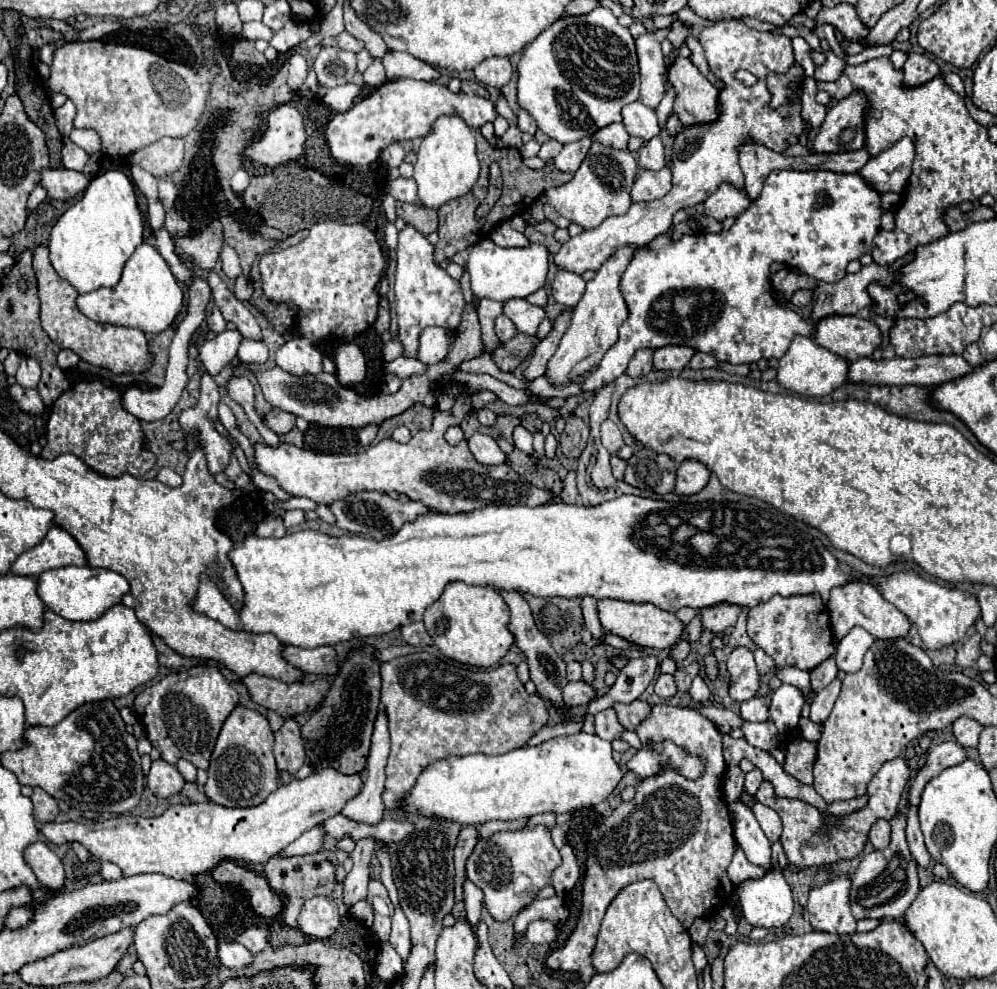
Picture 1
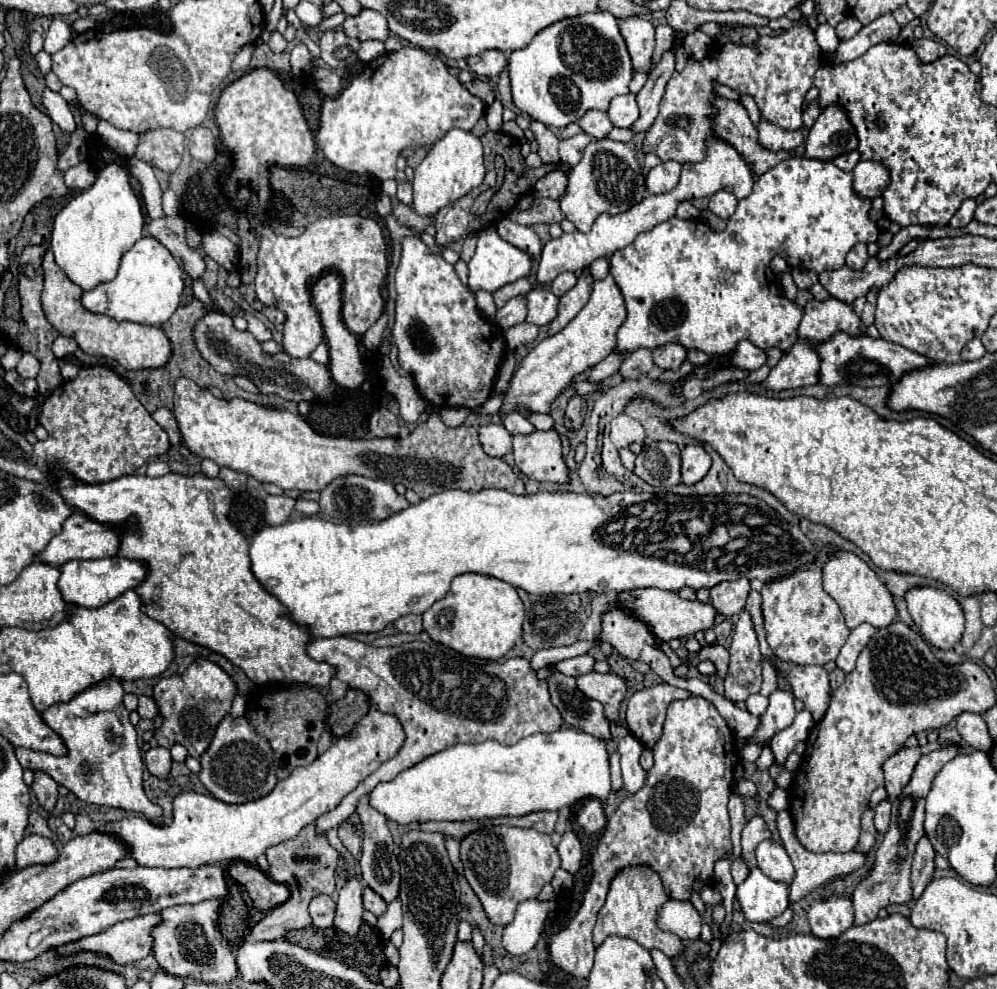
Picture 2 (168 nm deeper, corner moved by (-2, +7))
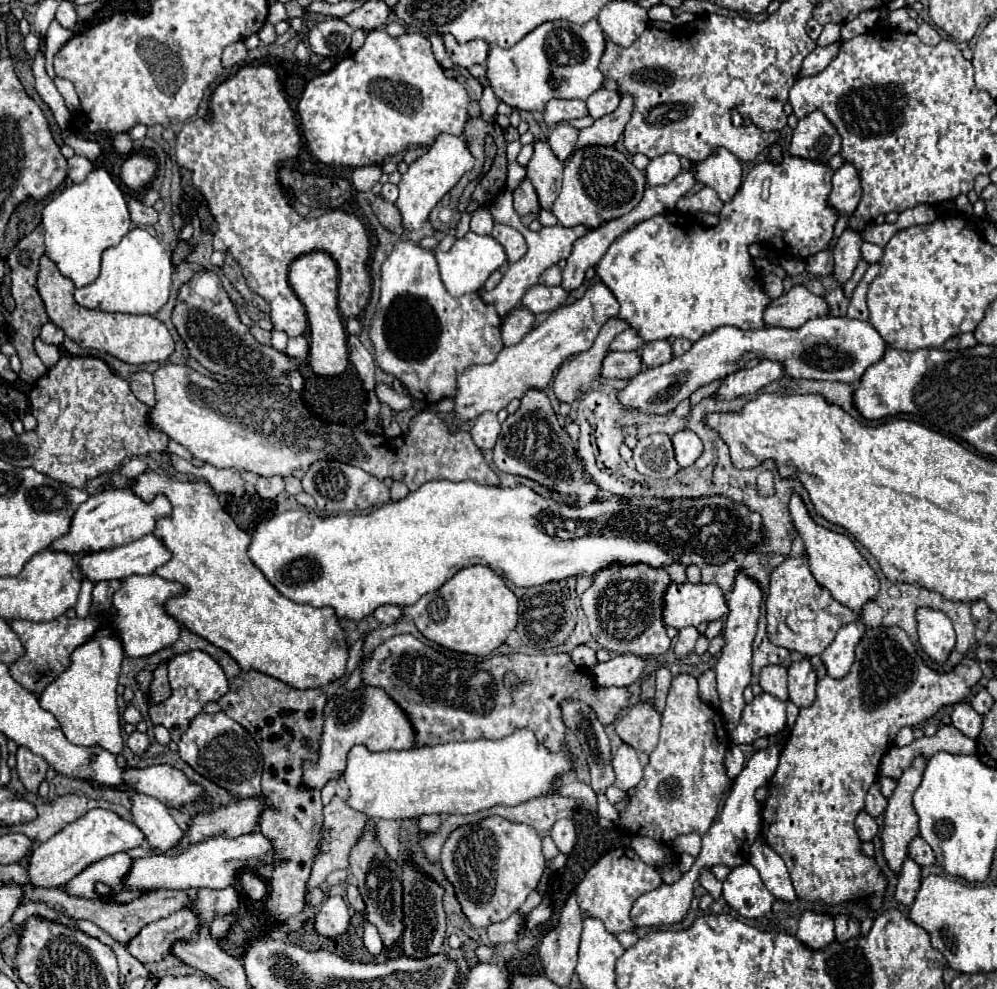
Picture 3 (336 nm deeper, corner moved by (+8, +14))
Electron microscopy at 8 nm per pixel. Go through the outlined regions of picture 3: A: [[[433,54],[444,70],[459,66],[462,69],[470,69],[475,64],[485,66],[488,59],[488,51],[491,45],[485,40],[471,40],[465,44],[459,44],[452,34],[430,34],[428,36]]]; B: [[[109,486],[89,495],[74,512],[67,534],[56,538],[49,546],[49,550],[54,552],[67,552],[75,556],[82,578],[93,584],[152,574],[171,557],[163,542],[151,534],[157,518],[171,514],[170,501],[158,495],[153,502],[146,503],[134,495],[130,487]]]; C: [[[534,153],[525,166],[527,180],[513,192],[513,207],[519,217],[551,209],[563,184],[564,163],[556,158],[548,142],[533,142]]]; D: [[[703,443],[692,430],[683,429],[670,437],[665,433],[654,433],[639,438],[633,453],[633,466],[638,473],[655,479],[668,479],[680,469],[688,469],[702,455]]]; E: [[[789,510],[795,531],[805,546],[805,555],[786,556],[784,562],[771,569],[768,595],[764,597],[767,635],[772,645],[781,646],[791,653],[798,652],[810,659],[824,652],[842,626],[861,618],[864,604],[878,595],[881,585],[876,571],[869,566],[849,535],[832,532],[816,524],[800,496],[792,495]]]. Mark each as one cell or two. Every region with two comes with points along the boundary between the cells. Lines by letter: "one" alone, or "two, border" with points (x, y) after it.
A: two, border (441, 37), (443, 45), (454, 64)
B: two, border (150, 534), (147, 533), (123, 545), (97, 551), (81, 552), (75, 556)
C: two, border (527, 179), (535, 189), (541, 208)
D: two, border (671, 437), (670, 441), (674, 459), (681, 468)
E: two, border (806, 554), (808, 569), (811, 575), (838, 602), (859, 614)

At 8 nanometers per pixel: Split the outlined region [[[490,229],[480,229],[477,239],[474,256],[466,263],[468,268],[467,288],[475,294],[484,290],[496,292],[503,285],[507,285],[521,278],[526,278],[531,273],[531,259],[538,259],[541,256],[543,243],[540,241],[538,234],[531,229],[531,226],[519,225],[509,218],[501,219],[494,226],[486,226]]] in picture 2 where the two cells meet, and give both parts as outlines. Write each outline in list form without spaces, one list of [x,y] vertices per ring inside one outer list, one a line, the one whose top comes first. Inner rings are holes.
[[[504,218],[497,222],[494,228],[501,239],[525,251],[531,259],[538,259],[541,256],[543,243],[531,226],[519,225],[509,218]]]
[[[494,226],[486,227],[490,229],[484,229],[484,231],[480,229],[478,232],[474,256],[466,263],[468,268],[466,284],[468,290],[473,294],[481,290],[494,293],[503,285],[526,278],[531,273],[532,268],[531,257],[525,251],[501,239]]]

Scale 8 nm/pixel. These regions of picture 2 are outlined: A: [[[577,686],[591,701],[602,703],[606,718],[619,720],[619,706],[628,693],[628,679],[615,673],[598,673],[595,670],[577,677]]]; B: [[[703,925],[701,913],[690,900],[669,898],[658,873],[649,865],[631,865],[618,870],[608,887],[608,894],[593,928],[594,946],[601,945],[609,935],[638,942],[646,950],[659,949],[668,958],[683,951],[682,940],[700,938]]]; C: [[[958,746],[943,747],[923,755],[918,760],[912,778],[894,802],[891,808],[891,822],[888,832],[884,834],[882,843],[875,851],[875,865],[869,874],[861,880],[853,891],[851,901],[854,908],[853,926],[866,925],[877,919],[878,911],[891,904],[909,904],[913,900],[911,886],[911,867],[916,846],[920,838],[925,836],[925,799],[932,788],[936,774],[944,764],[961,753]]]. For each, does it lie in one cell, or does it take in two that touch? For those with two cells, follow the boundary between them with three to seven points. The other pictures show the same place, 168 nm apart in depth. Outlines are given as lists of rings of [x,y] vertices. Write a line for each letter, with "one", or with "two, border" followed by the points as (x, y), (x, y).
A: one
B: two, border (669, 898), (657, 909), (655, 923), (663, 930), (675, 934), (681, 940)
C: one

